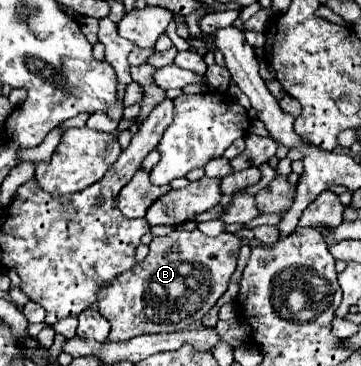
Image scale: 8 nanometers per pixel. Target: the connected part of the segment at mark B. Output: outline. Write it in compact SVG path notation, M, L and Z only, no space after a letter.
M173 230L163 238L153 238L143 262L115 276L97 292L99 312L111 324L109 340L125 342L141 334L179 332L201 320L227 290L239 248L239 236L227 232L211 238L199 230Z

